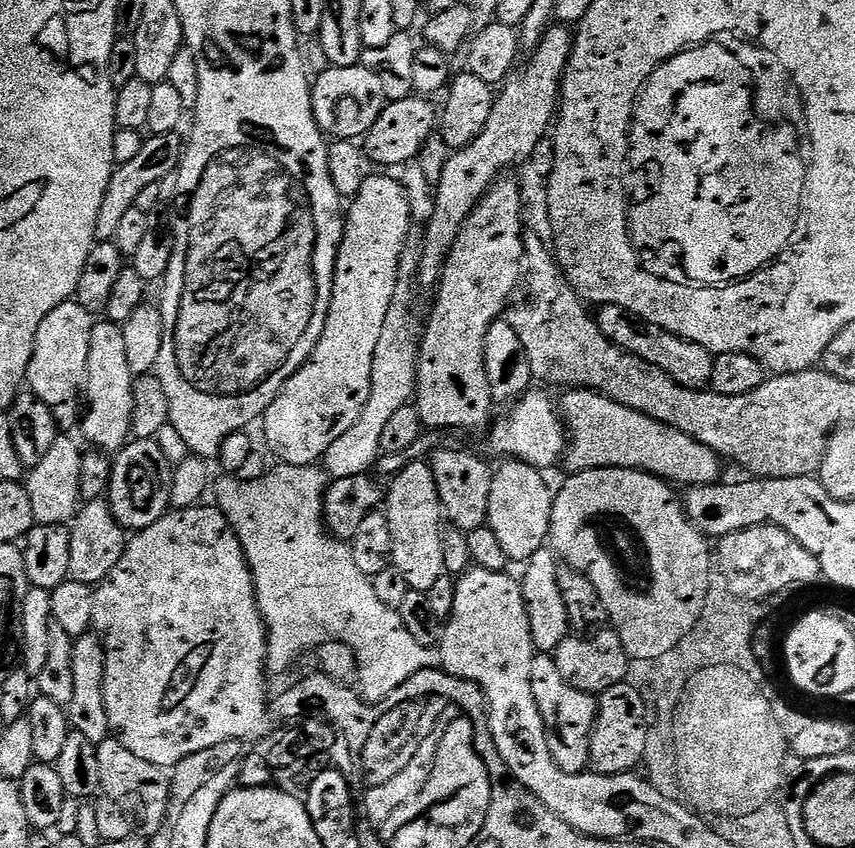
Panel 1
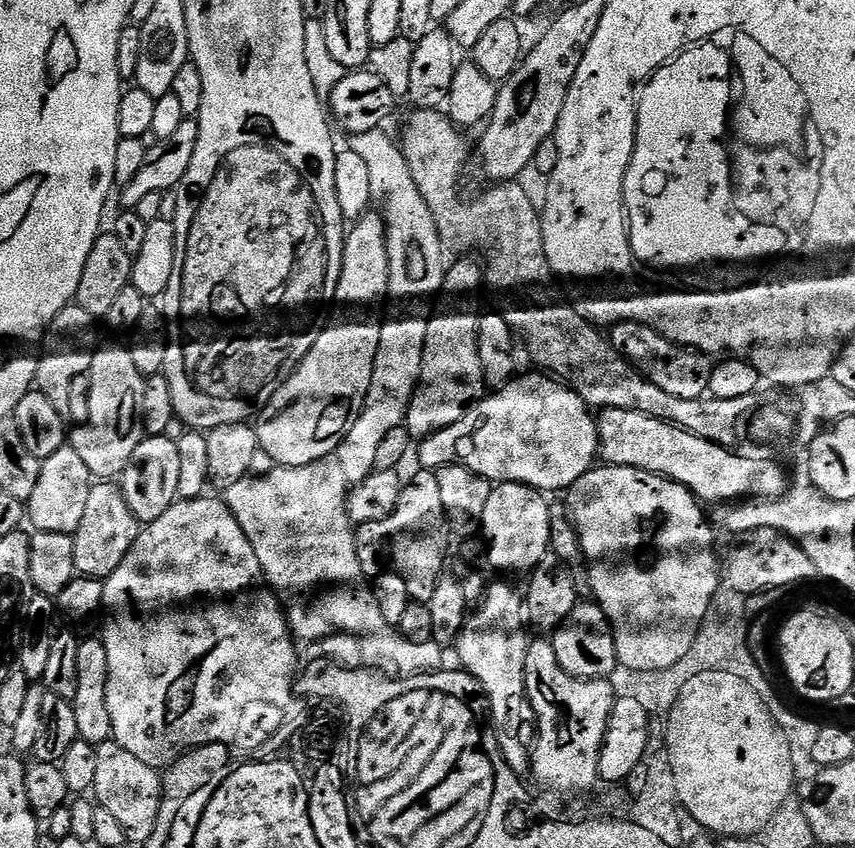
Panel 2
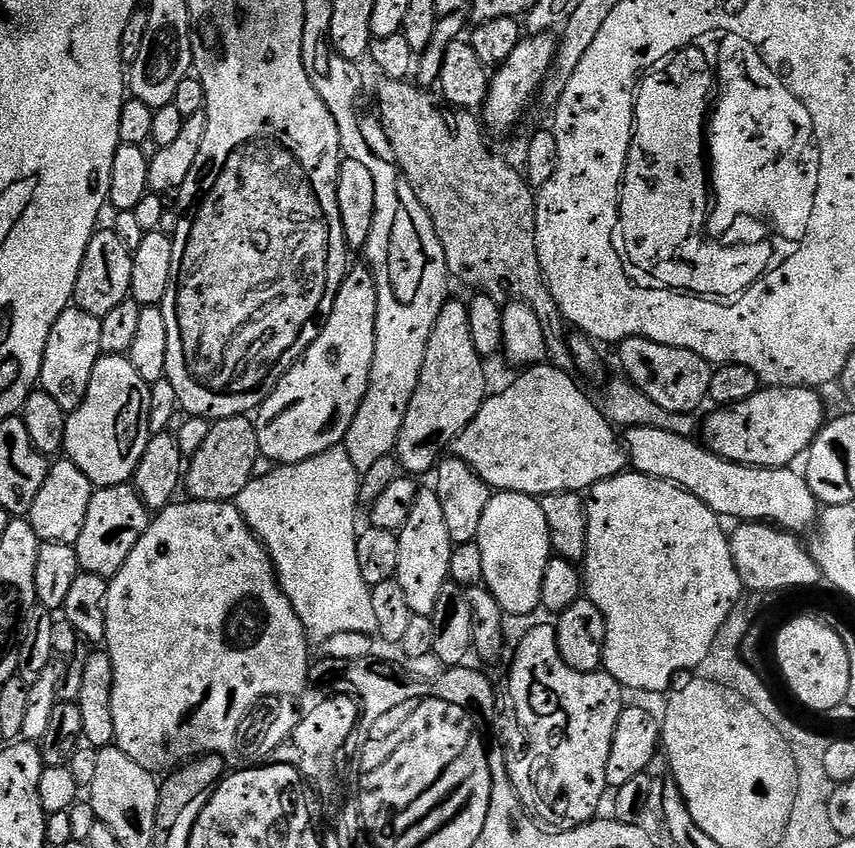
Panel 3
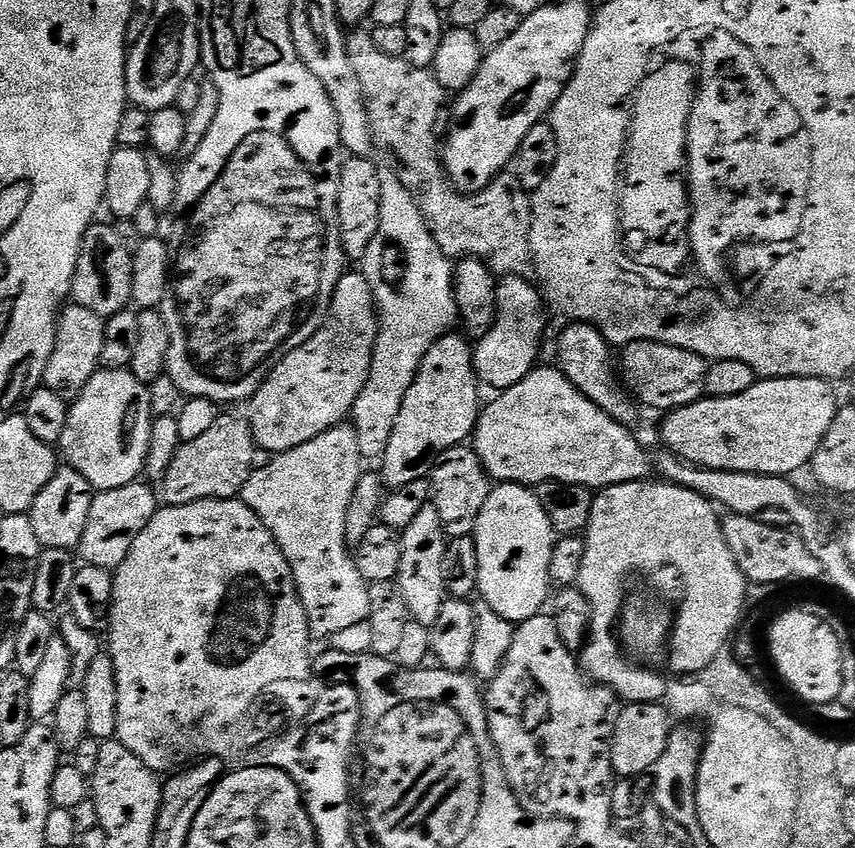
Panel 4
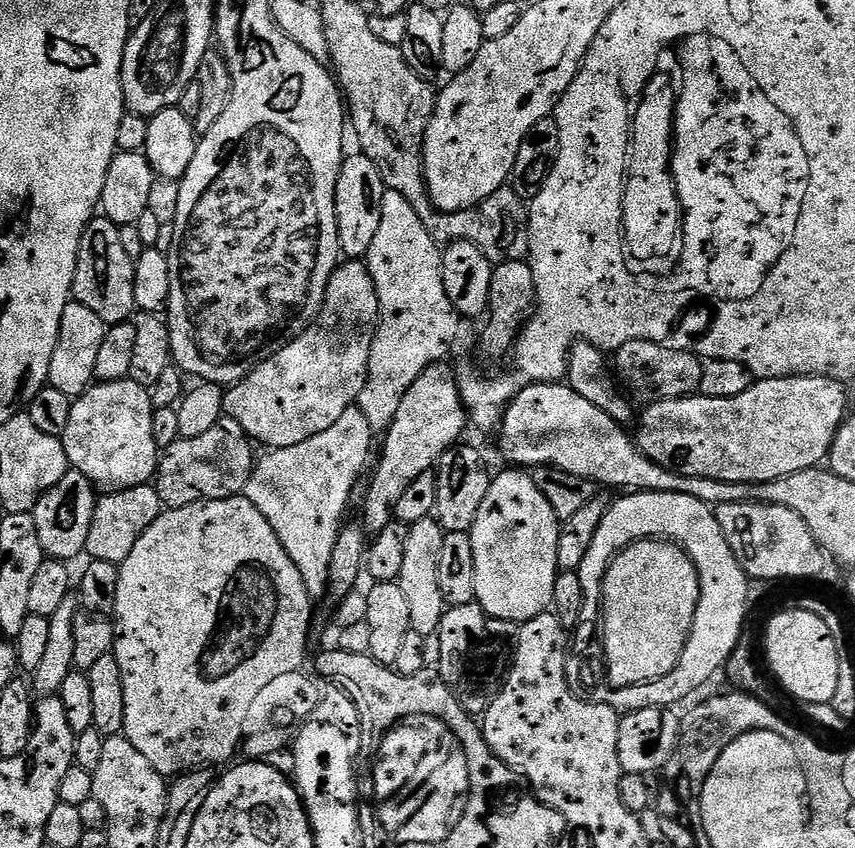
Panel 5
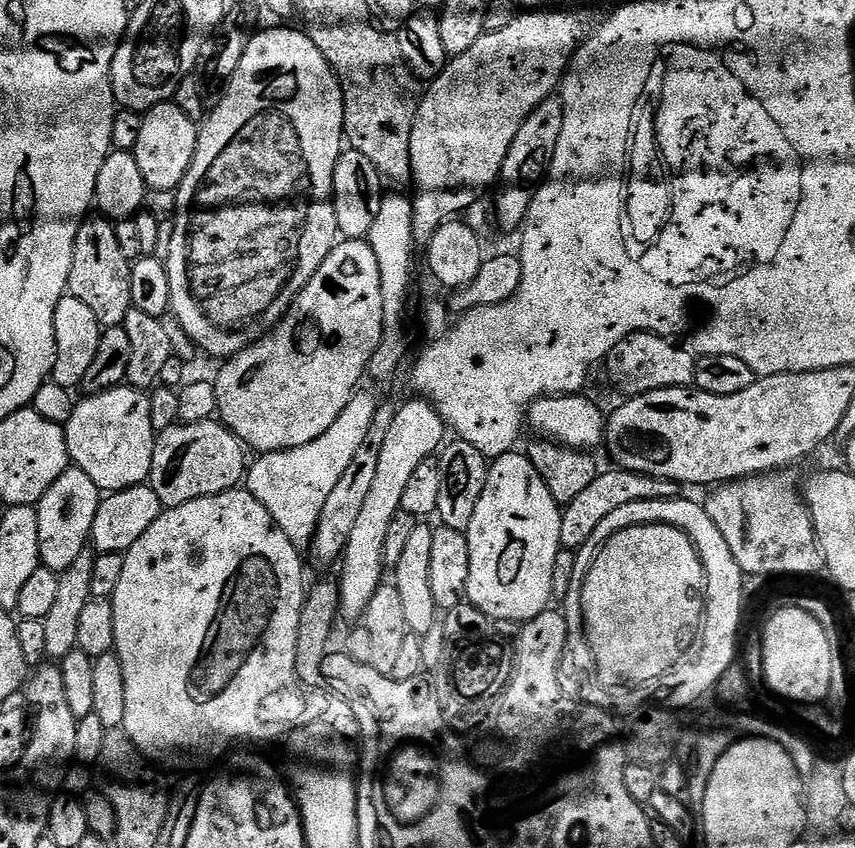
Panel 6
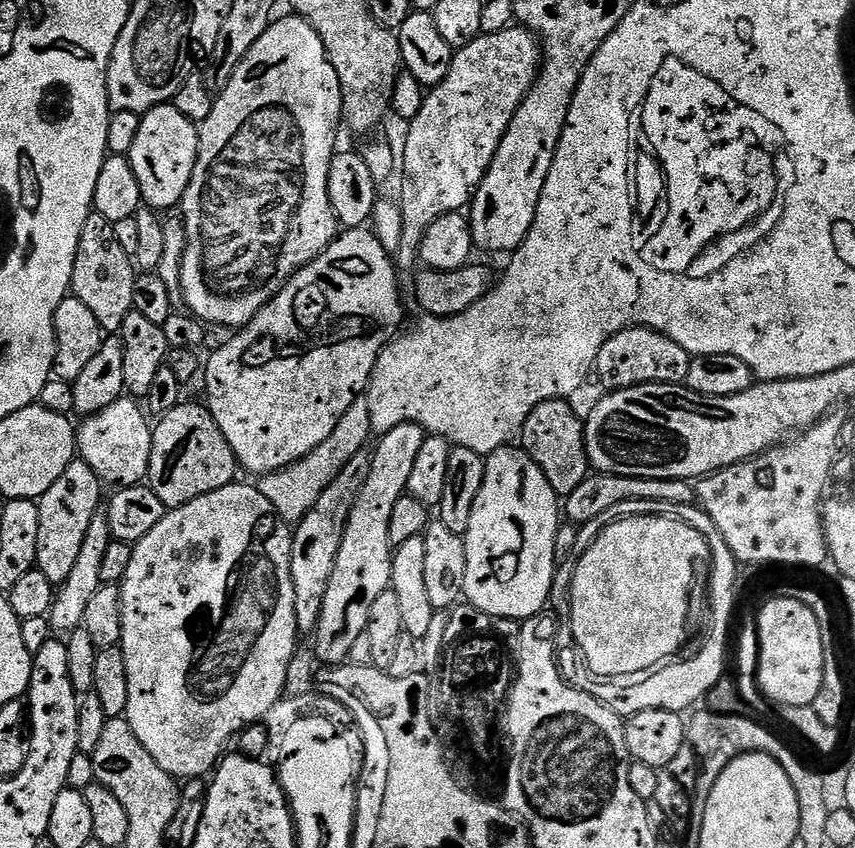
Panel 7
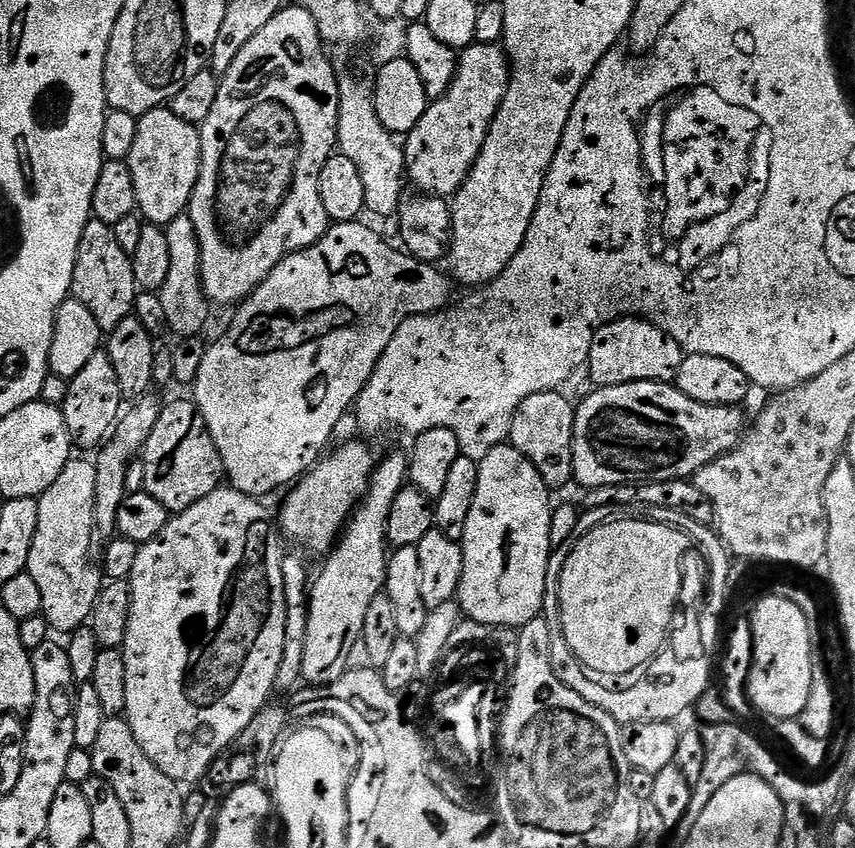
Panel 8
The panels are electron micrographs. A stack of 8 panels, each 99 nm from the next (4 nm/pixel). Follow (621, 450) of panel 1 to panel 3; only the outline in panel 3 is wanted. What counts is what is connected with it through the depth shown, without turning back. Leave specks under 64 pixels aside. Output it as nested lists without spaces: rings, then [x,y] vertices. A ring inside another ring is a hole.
[[[642,426],[641,428],[629,427],[628,432],[623,433],[622,444],[626,449],[626,460],[629,465],[637,468],[635,471],[640,476],[654,476],[658,480],[669,480],[671,484],[679,484],[688,492],[693,492],[696,497],[710,510],[721,518],[733,516],[736,522],[780,522],[785,516],[792,520],[799,510],[800,504],[809,503],[812,500],[812,491],[803,475],[799,471],[795,472],[795,467],[786,468],[756,468],[753,464],[735,464],[732,460],[724,460],[709,450],[703,443],[695,444],[692,440],[680,436],[679,431],[671,432],[665,428],[651,428]]]

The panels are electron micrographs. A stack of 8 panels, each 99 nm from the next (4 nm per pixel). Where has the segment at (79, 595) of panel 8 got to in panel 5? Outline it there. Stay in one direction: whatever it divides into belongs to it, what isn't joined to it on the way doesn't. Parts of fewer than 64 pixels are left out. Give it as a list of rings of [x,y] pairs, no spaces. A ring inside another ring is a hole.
[[[70,470],[36,504],[35,517],[38,526],[38,542],[42,542],[45,557],[72,562],[79,552],[86,549],[86,538],[90,534],[90,522],[94,518],[97,489],[83,474]]]

